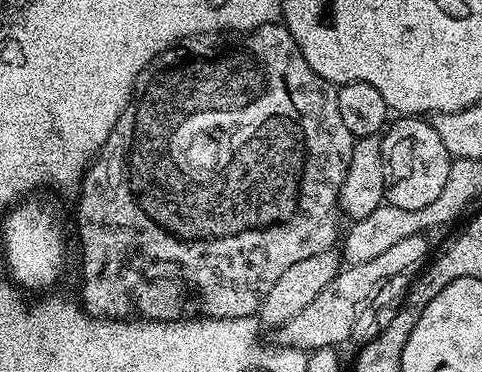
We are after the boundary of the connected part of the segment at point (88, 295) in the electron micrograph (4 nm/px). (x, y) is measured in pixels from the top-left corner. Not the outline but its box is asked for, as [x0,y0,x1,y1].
[79,21,356,322]

